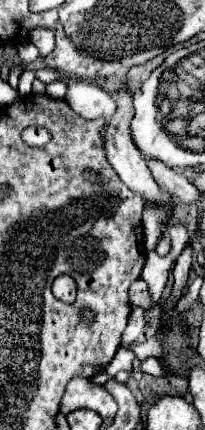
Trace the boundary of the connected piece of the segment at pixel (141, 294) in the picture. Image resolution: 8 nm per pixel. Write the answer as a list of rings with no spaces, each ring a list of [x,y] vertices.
[[[143,278],[135,280],[135,284],[131,284],[129,296],[131,296],[131,304],[133,304],[133,306],[141,306],[141,308],[145,308],[145,310],[155,308],[155,304],[153,304],[153,300],[151,300],[151,296],[149,296],[149,288],[147,288],[147,284],[145,284]]]

